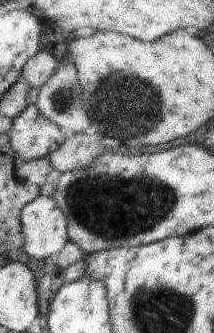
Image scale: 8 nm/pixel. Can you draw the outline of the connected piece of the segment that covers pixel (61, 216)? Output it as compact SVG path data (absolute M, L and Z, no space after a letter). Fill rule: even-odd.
M41 195L31 201L22 212L23 231L26 233L26 245L24 250L34 260L57 258L59 253L66 249L70 243L70 223L62 207L54 197Z

